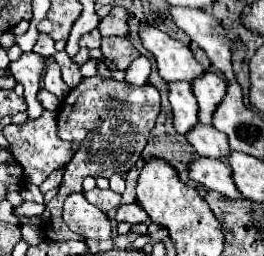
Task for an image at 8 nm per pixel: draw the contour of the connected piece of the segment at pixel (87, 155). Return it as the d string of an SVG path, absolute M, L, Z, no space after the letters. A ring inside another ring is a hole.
M91 76L91 78L83 78L79 82L77 88L73 88L63 100L61 106L57 108L57 122L59 122L59 130L57 136L61 140L73 140L79 142L79 150L75 152L75 158L65 166L65 174L63 174L63 182L61 182L61 190L55 196L55 200L51 200L45 206L43 212L43 232L49 240L79 240L77 234L73 234L71 230L67 230L65 222L61 220L61 208L63 208L63 200L71 194L71 192L79 192L81 190L81 182L85 176L113 176L113 174L125 174L129 172L139 154L145 148L145 142L149 138L151 128L155 126L155 118L159 114L159 98L157 98L157 90L155 86L147 84L147 100L137 100L137 86L127 86L127 82L117 82L117 80L107 80L101 76ZM131 92L131 102L127 104L129 108L119 108L113 112L105 110L105 100L107 98L117 98L117 100L125 100Z

